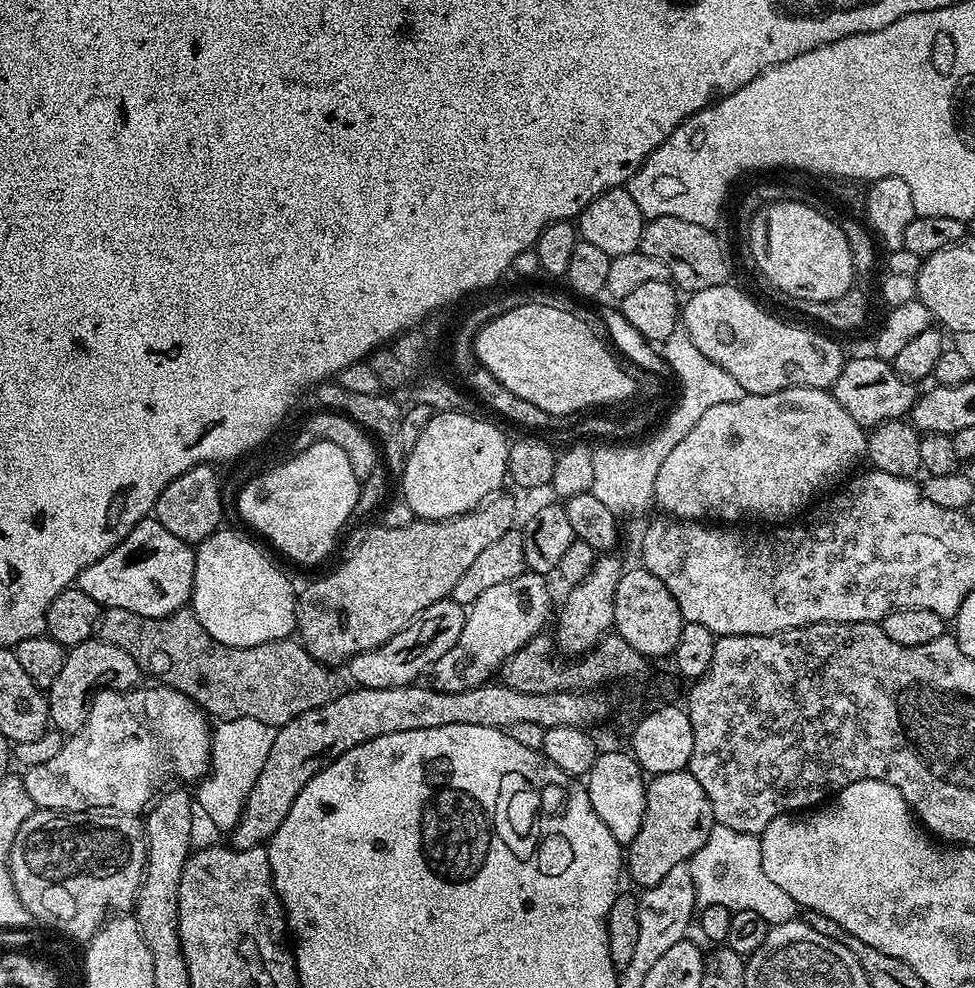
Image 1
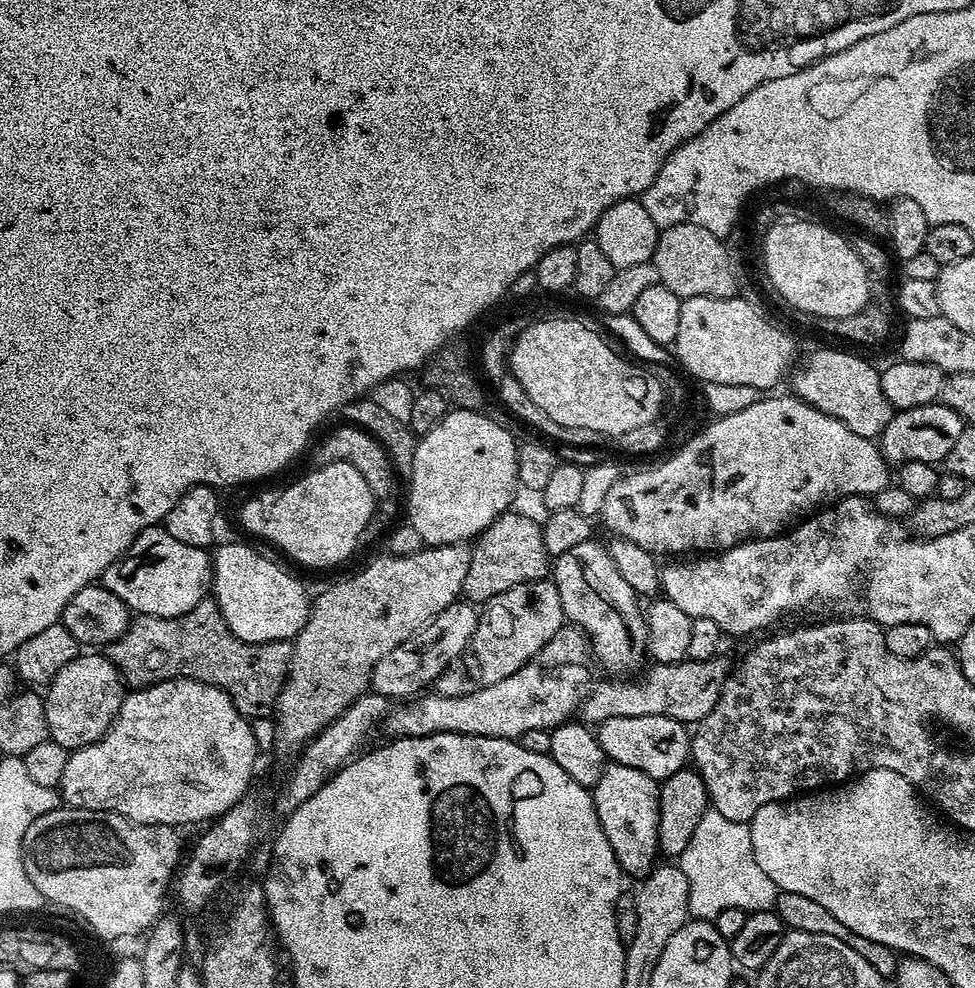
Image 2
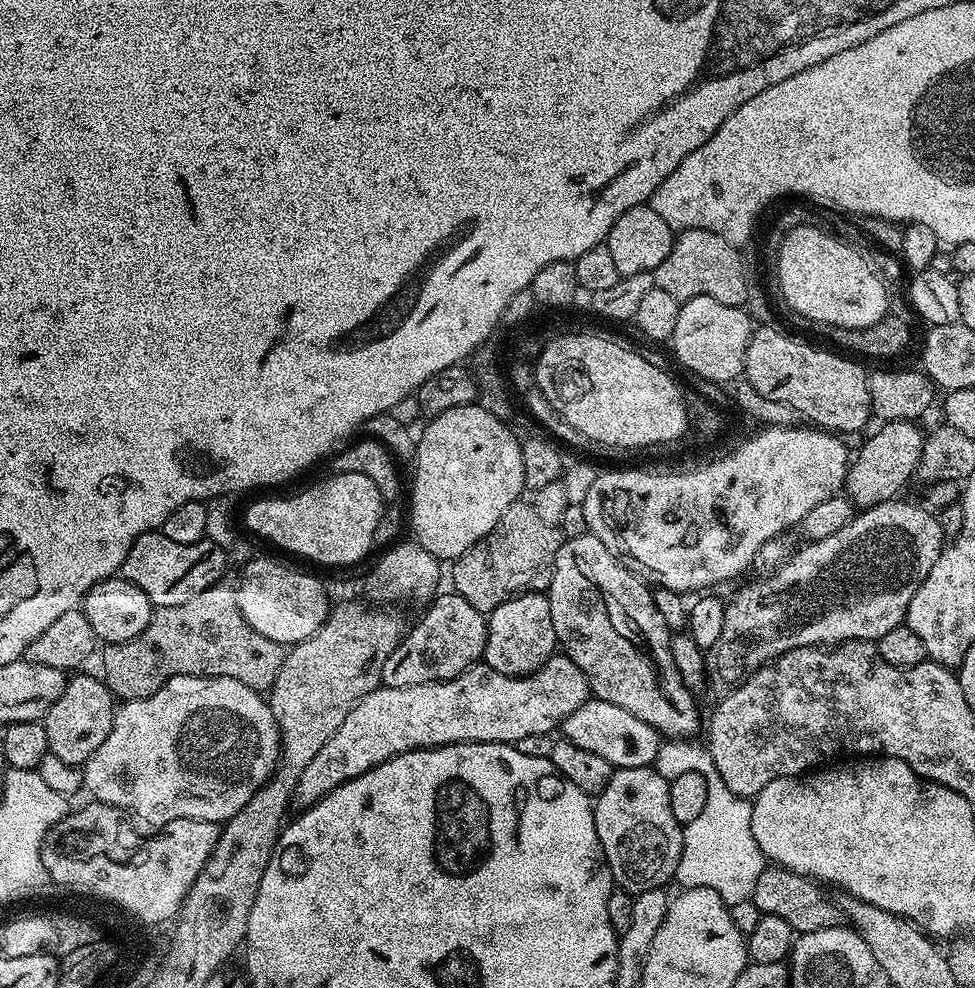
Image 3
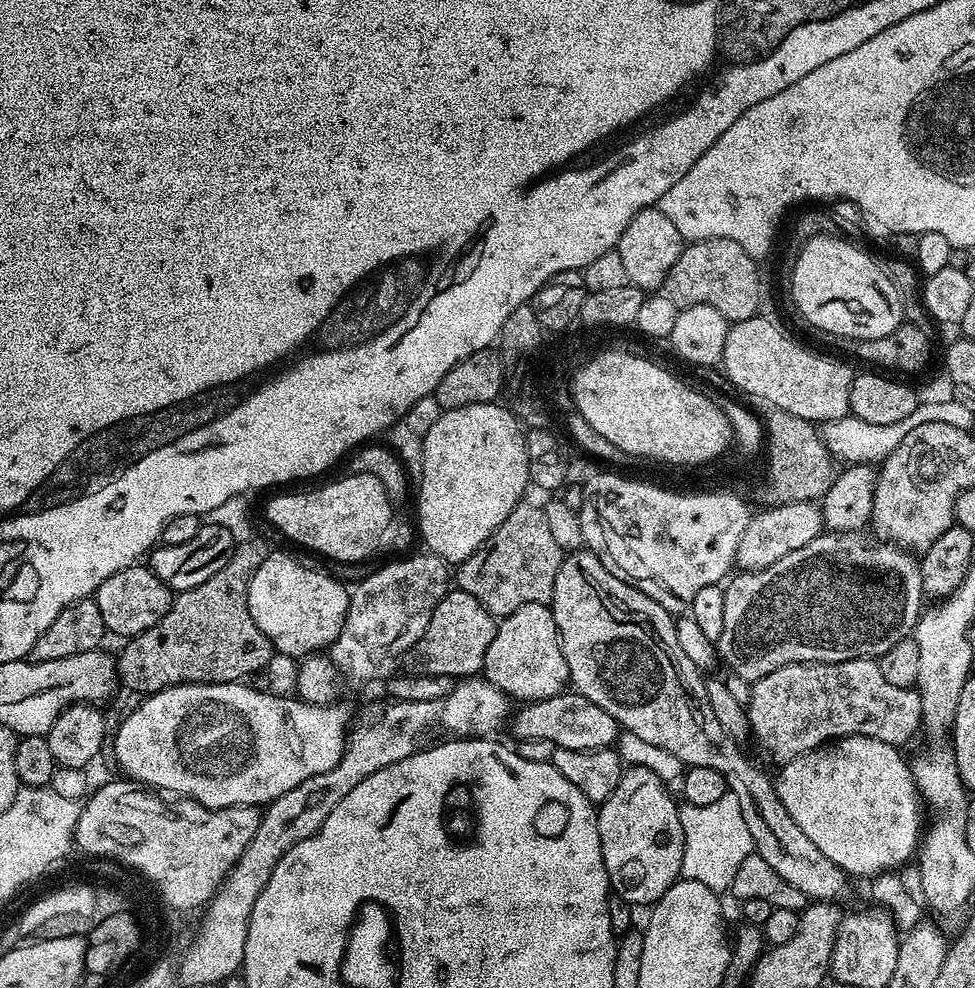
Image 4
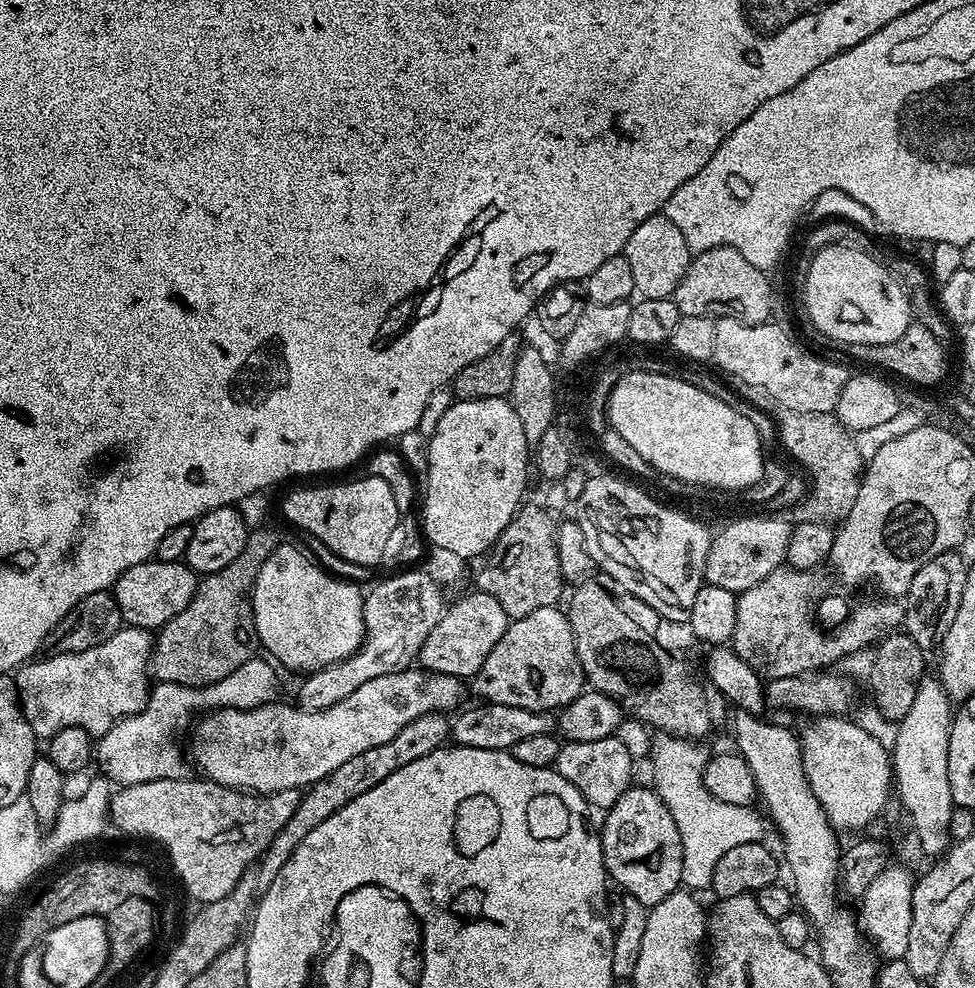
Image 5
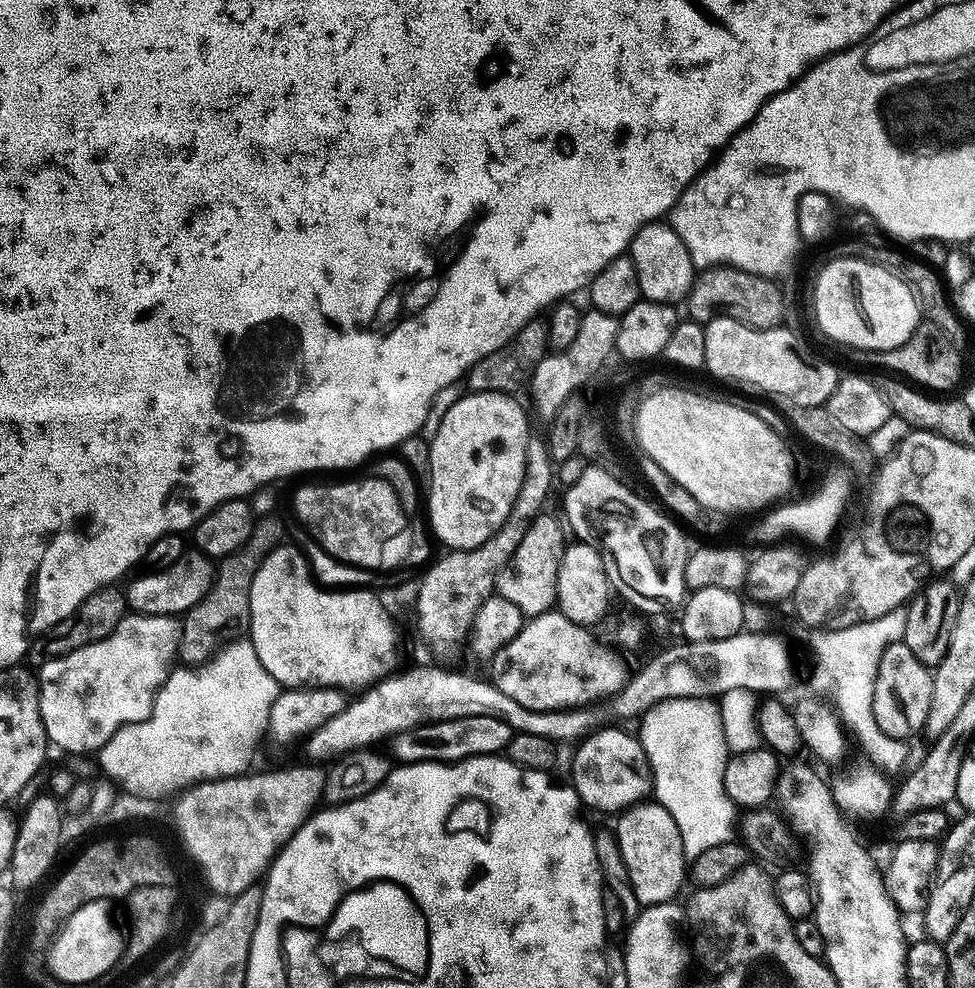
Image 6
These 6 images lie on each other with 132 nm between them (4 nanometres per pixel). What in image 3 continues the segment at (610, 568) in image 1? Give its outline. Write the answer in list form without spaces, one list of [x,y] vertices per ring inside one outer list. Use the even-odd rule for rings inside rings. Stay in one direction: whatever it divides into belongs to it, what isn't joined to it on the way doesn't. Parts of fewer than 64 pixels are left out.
[[[554,654],[537,672],[528,676],[507,676],[498,674],[483,662],[477,662],[467,672],[453,680],[422,682],[418,686],[390,686],[375,688],[338,726],[334,738],[314,754],[310,766],[302,770],[296,787],[295,803],[300,806],[316,804],[326,794],[342,786],[347,780],[366,774],[374,766],[386,762],[403,752],[413,752],[419,748],[441,748],[447,744],[510,744],[515,745],[518,738],[530,738],[530,734],[549,734],[552,728],[559,729],[564,719],[578,706],[590,698],[586,674],[567,654]]]

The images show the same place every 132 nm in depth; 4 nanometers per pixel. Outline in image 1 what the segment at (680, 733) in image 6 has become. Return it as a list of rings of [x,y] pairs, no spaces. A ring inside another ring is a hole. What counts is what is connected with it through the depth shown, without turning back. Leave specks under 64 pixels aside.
[[[717,823],[710,830],[710,838],[706,838],[706,846],[692,856],[690,867],[696,899],[701,905],[726,906],[738,912],[754,910],[754,914],[762,914],[770,926],[797,919],[798,906],[794,898],[790,898],[782,886],[770,882],[766,870],[762,870],[762,850],[756,836]]]

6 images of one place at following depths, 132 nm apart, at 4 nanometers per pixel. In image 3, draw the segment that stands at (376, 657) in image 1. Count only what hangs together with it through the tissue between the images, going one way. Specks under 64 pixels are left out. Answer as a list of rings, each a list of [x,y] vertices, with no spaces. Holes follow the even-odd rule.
[[[454,590],[441,591],[423,610],[424,617],[409,627],[399,646],[386,658],[380,682],[383,687],[418,686],[422,682],[453,680],[467,672],[484,655],[488,622],[485,613],[474,610]]]

